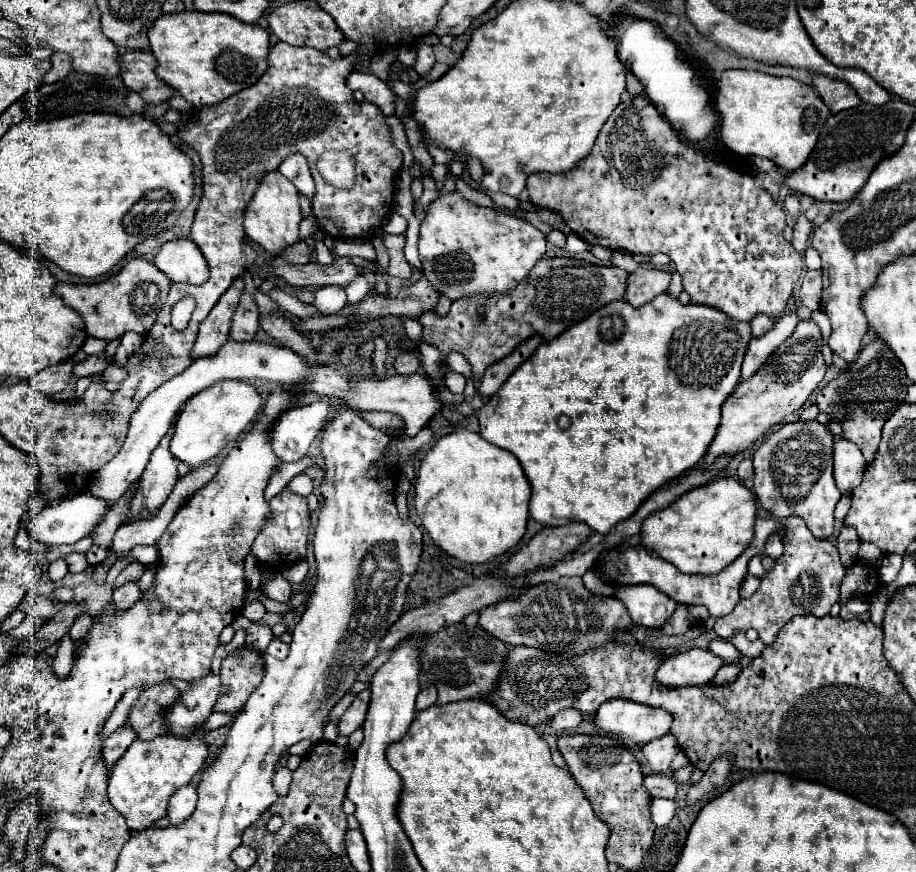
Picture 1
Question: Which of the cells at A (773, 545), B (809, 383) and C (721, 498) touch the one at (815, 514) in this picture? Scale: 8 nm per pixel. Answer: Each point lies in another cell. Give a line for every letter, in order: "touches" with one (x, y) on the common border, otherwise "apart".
A: apart
B: touches (765, 436)
C: touches (754, 496)

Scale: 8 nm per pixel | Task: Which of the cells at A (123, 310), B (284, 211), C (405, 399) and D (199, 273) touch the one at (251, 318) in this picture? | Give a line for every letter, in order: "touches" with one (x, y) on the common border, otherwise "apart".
A: apart
B: apart
C: touches (238, 340)
D: apart

